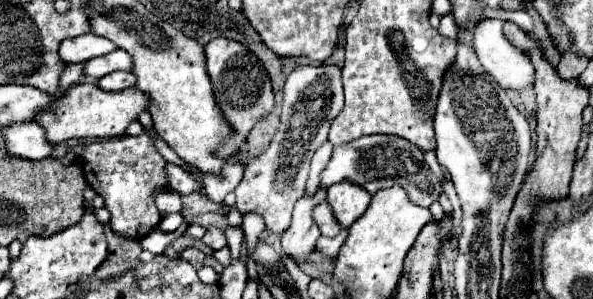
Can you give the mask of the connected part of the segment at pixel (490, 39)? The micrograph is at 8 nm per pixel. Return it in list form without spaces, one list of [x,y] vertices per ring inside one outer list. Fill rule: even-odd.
[[[484,19],[484,21],[478,21],[474,25],[474,37],[472,37],[472,47],[476,49],[476,55],[480,59],[480,63],[484,65],[484,69],[496,77],[498,85],[502,89],[510,89],[510,91],[526,91],[532,87],[534,83],[534,69],[532,69],[532,63],[528,61],[528,57],[524,57],[524,53],[520,53],[514,45],[508,43],[508,39],[504,37],[502,33],[502,25],[504,21],[502,19]]]

